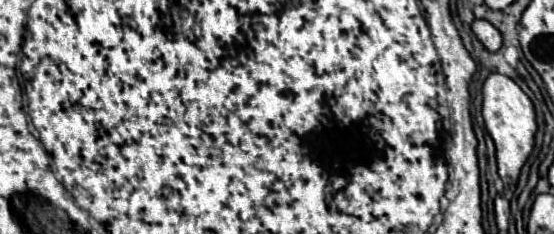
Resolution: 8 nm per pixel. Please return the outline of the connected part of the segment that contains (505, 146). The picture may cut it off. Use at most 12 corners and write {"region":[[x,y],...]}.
{"region":[[490,74],[482,116],[498,174],[514,190],[534,148],[534,104],[512,78]]}

